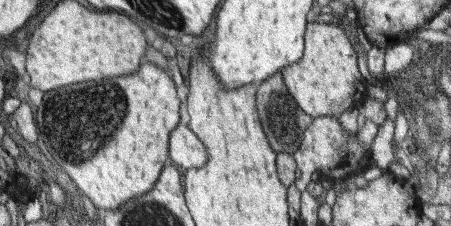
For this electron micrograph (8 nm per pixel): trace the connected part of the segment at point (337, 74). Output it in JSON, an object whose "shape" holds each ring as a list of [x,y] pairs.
{"shape":[[[331,23],[323,27],[307,24],[303,57],[281,71],[285,85],[301,109],[311,118],[333,115],[339,118],[349,108],[359,106],[368,97],[366,79],[357,68],[357,52],[345,31]]]}

